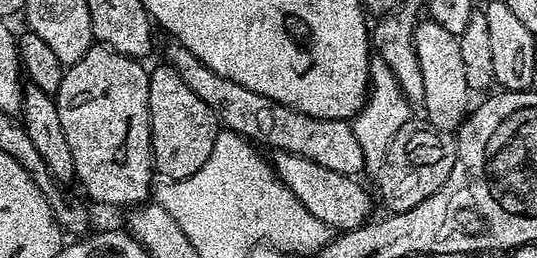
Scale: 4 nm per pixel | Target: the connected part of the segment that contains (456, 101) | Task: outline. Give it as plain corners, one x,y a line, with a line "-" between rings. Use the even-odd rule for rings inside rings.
428,18
416,23
413,34
414,48
423,74
422,107
423,112
426,112
424,114
426,121
442,130
456,131
469,112
468,100
471,97
471,91
465,80
465,66
462,63
458,35
446,31
441,24

